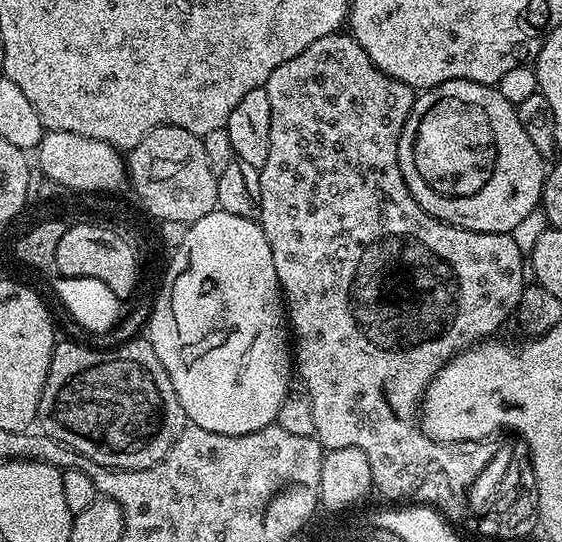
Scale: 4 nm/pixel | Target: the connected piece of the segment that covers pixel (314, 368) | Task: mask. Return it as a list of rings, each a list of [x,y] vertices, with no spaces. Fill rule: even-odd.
[[[335,34],[312,42],[312,46],[304,50],[304,54],[296,54],[296,58],[272,70],[265,90],[272,106],[272,134],[268,134],[268,162],[264,162],[260,170],[258,211],[264,238],[268,238],[268,246],[272,246],[272,263],[276,265],[276,278],[278,285],[282,287],[288,324],[292,329],[292,356],[296,361],[296,376],[304,382],[304,386],[308,386],[308,394],[312,397],[312,422],[316,422],[314,436],[326,450],[346,446],[364,450],[368,466],[372,466],[372,482],[376,492],[387,496],[390,502],[398,502],[398,492],[409,497],[411,492],[406,484],[411,484],[415,489],[434,458],[435,441],[423,434],[420,423],[422,395],[426,393],[426,387],[432,382],[434,375],[457,352],[462,352],[480,340],[493,337],[497,333],[494,331],[509,316],[511,319],[517,313],[522,290],[528,280],[524,248],[522,252],[521,246],[513,240],[515,237],[508,232],[477,232],[445,224],[443,220],[428,214],[422,209],[420,202],[412,198],[400,170],[398,147],[404,122],[408,122],[408,114],[416,99],[415,89],[381,72],[372,58],[364,54],[360,42],[356,42],[353,36]]]

